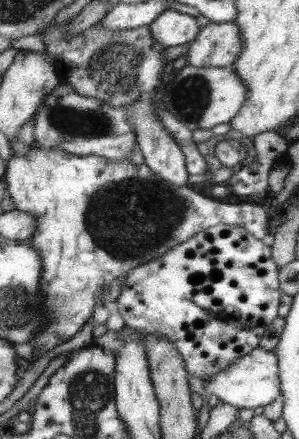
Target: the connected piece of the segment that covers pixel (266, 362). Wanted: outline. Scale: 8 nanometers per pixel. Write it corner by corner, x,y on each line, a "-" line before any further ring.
252,349
251,352
237,358
225,369
211,374
203,385
207,395
215,395
219,403
225,403
237,409
261,409
264,405
275,401
281,394
277,355
273,353
273,350

